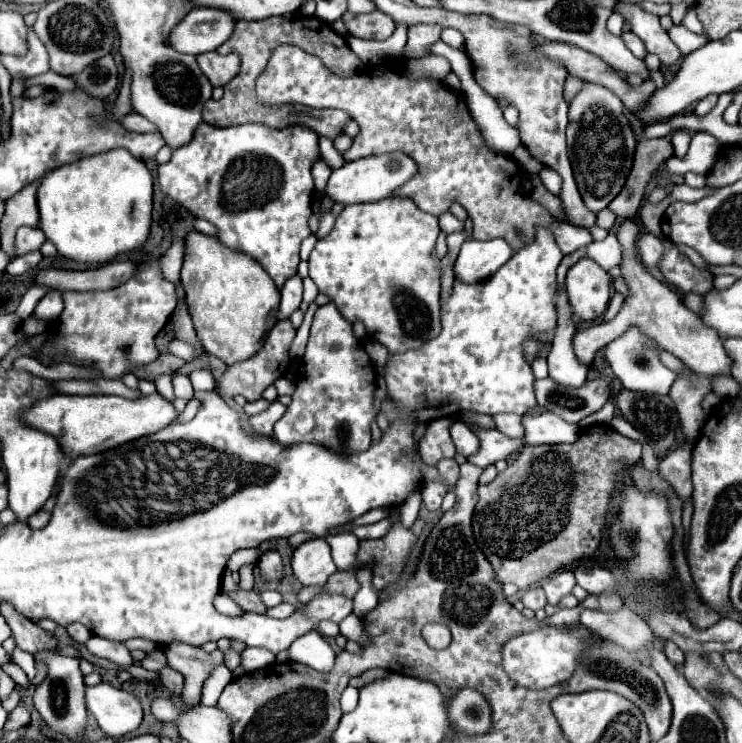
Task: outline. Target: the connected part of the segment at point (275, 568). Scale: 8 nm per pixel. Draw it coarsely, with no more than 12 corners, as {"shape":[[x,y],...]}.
{"shape":[[275,549],[259,557],[257,567],[267,581],[281,579],[283,563]]}

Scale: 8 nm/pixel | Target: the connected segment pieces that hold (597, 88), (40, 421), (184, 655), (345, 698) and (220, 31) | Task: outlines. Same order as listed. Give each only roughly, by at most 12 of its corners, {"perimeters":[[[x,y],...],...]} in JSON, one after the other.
{"perimeters":[[[585,83],[567,149],[585,205],[623,189],[637,147],[623,105]],[[159,393],[53,395],[23,413],[69,459],[171,425]],[[175,643],[169,665],[185,677],[185,707],[201,705],[203,683],[223,653]],[[349,685],[341,695],[343,713],[357,707],[359,691]],[[193,9],[171,33],[181,53],[223,45],[235,17]]]}

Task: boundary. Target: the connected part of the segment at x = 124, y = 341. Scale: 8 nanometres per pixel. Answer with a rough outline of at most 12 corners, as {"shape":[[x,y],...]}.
{"shape":[[157,259],[65,291],[45,357],[119,379],[159,357],[177,305]]}

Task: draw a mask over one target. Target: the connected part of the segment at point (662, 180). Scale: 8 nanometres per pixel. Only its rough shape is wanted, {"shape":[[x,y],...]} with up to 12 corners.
{"shape":[[695,133],[685,159],[671,157],[657,177],[709,173],[723,145],[709,133]]}

